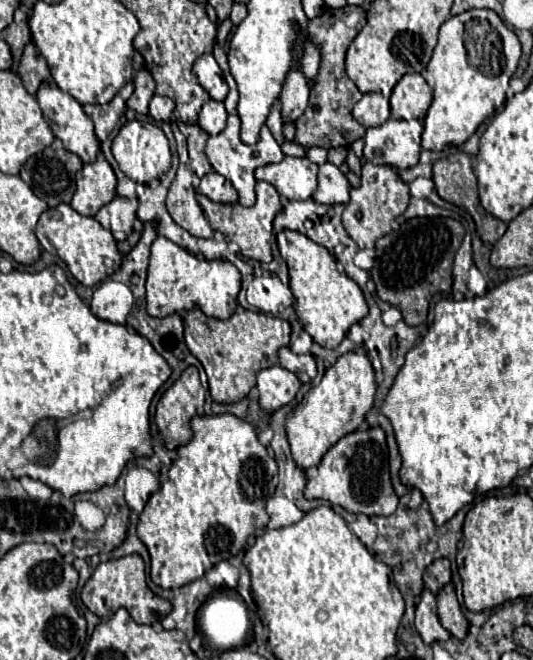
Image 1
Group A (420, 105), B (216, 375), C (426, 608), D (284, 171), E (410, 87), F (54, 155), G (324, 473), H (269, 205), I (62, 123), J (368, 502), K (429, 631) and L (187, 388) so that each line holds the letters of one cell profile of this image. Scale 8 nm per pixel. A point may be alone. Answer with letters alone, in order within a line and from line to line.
A E
B
C K
D
F
G J
H
I
L

